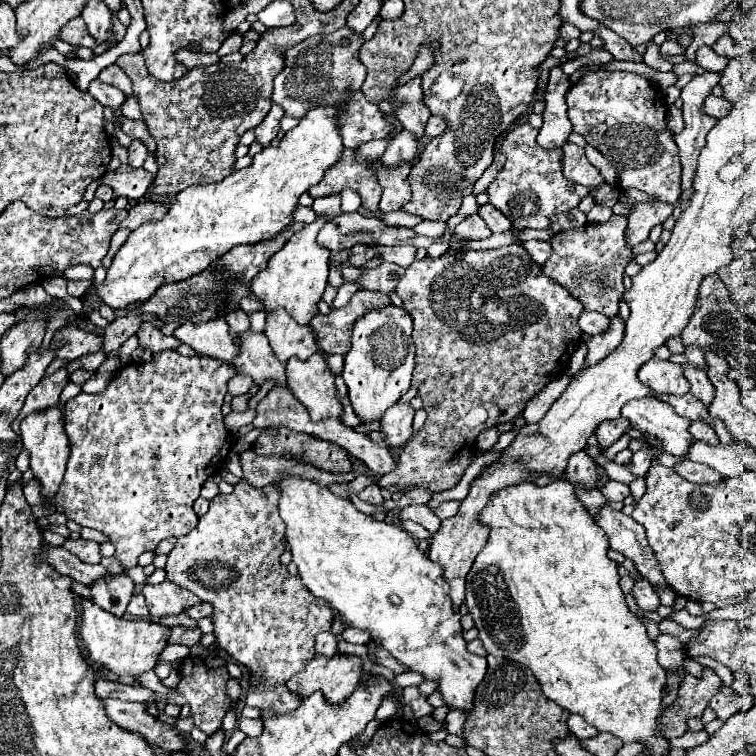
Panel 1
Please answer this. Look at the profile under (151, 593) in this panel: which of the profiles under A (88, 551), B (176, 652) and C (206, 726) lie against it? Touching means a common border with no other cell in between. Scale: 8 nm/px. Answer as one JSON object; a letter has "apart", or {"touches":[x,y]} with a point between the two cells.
{"A":"apart","B":"apart","C":"apart"}

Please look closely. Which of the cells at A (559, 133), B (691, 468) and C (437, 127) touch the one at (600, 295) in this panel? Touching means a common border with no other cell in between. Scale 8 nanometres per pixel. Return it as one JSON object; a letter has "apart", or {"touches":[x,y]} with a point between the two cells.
{"A":"apart","B":"apart","C":"apart"}

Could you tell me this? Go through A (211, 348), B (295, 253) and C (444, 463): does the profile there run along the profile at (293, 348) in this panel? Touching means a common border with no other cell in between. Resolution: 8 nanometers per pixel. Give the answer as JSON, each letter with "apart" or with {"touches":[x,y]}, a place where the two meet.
{"A":"apart","B":{"touches":[289,315]},"C":"apart"}

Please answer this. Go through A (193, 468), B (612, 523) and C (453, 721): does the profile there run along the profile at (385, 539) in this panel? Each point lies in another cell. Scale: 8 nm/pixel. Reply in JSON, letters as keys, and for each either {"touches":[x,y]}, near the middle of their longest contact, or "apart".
{"A":"apart","B":"apart","C":{"touches":[460,709]}}

